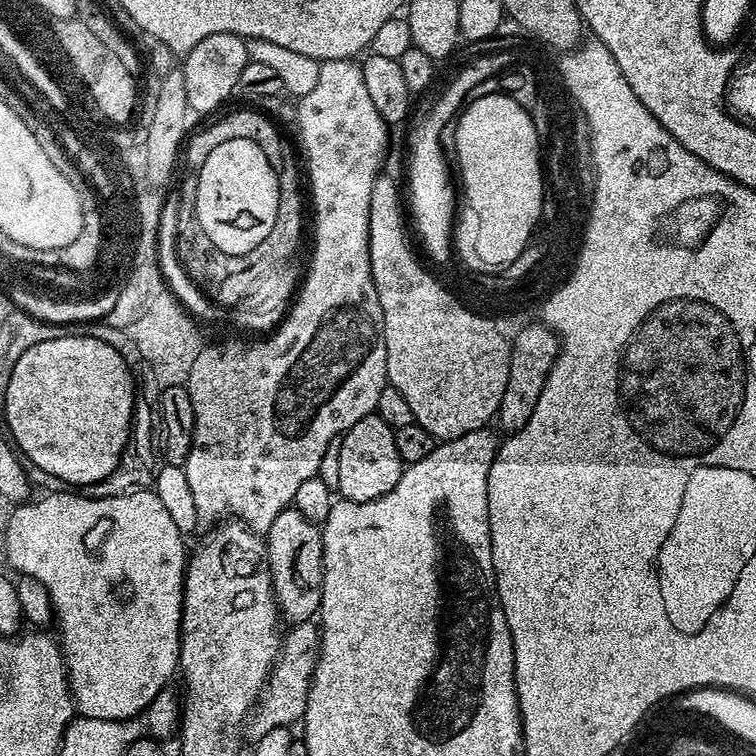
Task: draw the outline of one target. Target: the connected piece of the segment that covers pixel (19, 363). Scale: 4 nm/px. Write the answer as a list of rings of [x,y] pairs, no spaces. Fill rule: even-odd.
[[[56,337],[52,341],[38,342],[37,344],[29,344],[25,347],[19,353],[17,361],[13,364],[12,373],[9,376],[9,385],[2,399],[4,420],[8,423],[8,426],[6,426],[7,431],[10,433],[15,447],[22,453],[23,459],[29,465],[32,463],[34,467],[41,468],[46,475],[53,476],[56,480],[61,480],[64,483],[61,485],[64,486],[76,486],[72,484],[83,486],[107,478],[118,466],[120,456],[123,454],[124,447],[127,446],[129,441],[130,429],[133,426],[134,380],[132,384],[132,376],[128,372],[131,372],[130,366],[122,358],[120,351],[106,342],[98,342],[98,338]]]

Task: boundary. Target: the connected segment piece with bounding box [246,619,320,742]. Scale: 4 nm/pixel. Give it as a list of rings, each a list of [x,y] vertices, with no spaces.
[[[315,619],[307,620],[301,624],[291,625],[292,633],[285,635],[282,640],[280,655],[276,657],[276,664],[272,668],[272,674],[268,678],[268,683],[264,685],[263,692],[260,693],[259,703],[252,709],[247,721],[246,732],[248,728],[249,741],[254,742],[258,738],[262,738],[262,734],[266,734],[275,728],[286,728],[303,721],[304,711],[306,710],[306,702],[308,695],[312,689],[312,675],[316,669],[316,662],[320,658],[320,625]]]

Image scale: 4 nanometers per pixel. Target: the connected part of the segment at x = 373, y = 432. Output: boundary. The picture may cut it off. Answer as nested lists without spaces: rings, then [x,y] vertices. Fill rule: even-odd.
[[[378,415],[358,418],[350,430],[339,437],[340,449],[336,452],[336,480],[334,488],[343,499],[350,502],[370,502],[382,498],[402,478],[405,465],[398,458],[398,446],[394,446],[394,430],[382,422]]]

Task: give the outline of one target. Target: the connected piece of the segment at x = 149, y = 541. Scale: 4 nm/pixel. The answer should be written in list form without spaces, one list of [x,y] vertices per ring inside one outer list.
[[[60,490],[64,492],[52,492],[49,496],[44,496],[41,500],[33,499],[31,502],[25,502],[19,506],[13,507],[7,513],[7,523],[5,528],[5,552],[8,555],[7,567],[17,568],[17,573],[20,576],[33,576],[38,578],[38,582],[42,582],[42,586],[46,586],[46,590],[52,599],[52,610],[54,613],[55,623],[60,623],[60,636],[62,641],[62,651],[64,653],[64,666],[68,670],[68,687],[72,689],[72,698],[74,701],[74,708],[77,713],[86,718],[102,718],[103,720],[131,720],[132,717],[140,715],[141,712],[147,708],[148,703],[158,695],[159,692],[165,691],[169,687],[168,679],[171,676],[175,677],[178,672],[178,665],[180,663],[180,609],[184,607],[184,570],[186,567],[186,551],[184,552],[184,540],[180,537],[180,528],[176,525],[176,520],[172,517],[170,509],[164,505],[164,500],[160,496],[155,496],[155,491],[152,490],[137,490],[134,492],[127,492],[121,496],[111,496],[110,498],[90,498],[83,494],[77,494],[72,490]]]

